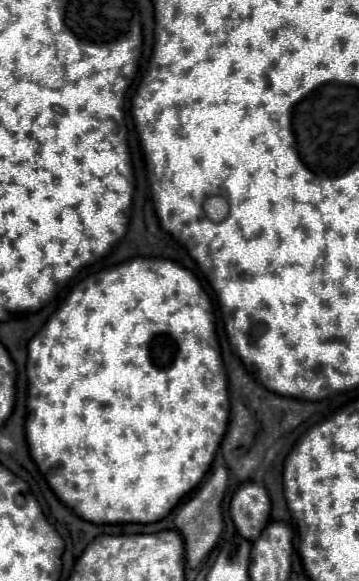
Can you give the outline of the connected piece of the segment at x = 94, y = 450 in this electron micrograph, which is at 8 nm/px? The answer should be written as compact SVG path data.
M137 257L90 275L73 288L65 302L48 319L46 326L28 344L28 416L26 416L26 440L30 456L38 470L44 474L56 496L70 506L80 518L92 524L124 524L124 522L156 522L162 520L186 495L196 491L209 472L228 426L228 390L226 372L220 358L218 340L212 326L212 304L208 294L198 284L196 276L164 258Z

